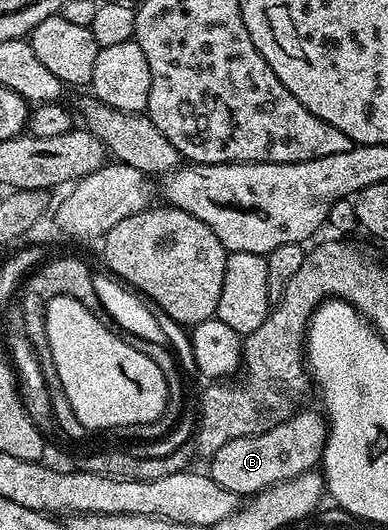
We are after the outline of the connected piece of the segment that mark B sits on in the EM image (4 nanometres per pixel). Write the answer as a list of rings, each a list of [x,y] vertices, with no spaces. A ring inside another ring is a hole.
[[[299,409],[288,420],[276,424],[276,428],[268,428],[268,432],[228,440],[224,448],[209,457],[210,478],[216,480],[220,488],[228,488],[228,492],[255,496],[271,486],[313,471],[322,461],[328,433],[327,419],[319,411],[318,414],[314,410]]]

